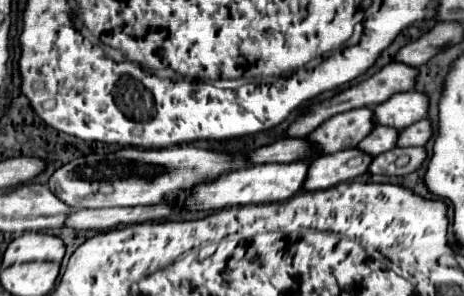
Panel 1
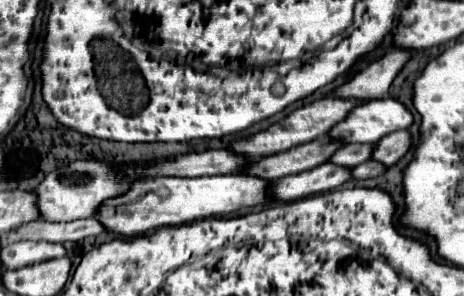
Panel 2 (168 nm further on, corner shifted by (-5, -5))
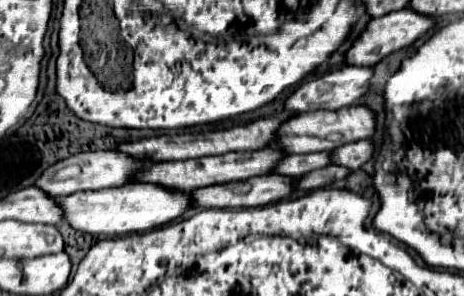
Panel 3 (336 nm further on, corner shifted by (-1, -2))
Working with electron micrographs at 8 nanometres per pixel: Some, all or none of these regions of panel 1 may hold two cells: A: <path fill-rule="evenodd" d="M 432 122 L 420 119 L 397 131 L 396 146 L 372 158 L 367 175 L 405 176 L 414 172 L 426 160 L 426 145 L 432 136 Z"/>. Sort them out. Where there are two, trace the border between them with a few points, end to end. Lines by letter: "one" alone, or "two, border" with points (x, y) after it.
A: two, border (396, 146), (410, 146), (423, 147)

